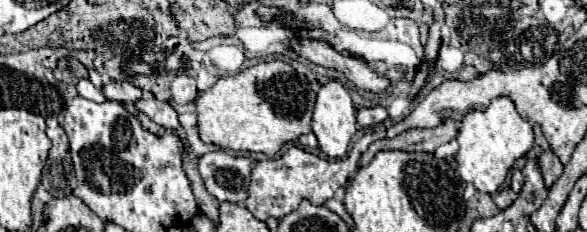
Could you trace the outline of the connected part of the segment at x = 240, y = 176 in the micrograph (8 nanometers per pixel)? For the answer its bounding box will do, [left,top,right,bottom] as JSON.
[198,149,254,203]

